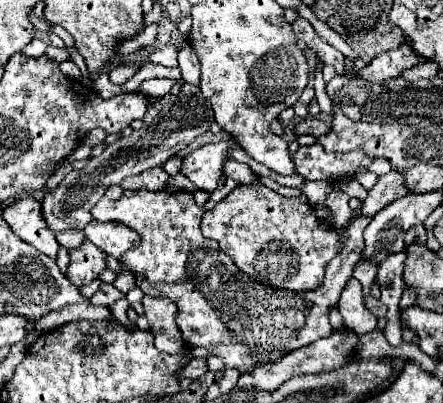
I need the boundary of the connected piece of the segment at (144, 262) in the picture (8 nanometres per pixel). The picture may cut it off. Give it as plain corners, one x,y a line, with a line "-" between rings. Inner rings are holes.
138,189
130,197
120,197
118,201
110,201
102,197
92,211
92,217
96,221
118,221
124,223
126,227
134,229
140,233
142,243
140,247
134,249
134,253
124,253
120,261
126,265
128,271
134,273
136,285
150,297
166,297
176,303
178,315
176,315
176,325
182,331
184,341
190,347
204,347
212,355
218,355
224,361
224,369
238,369
240,375
246,371
254,371
258,363
270,363
270,359
282,359
282,355
288,355
290,351
310,345
322,337
332,335
330,327
330,311
336,307
340,293
344,291
348,279
352,277
354,265
360,259
362,251
362,233
366,225
370,223
370,217
356,217
352,225
346,229
348,241
344,249
340,251
338,257
334,257
326,265
326,279
324,285
314,289
314,291
302,291
302,293
292,293
286,289
274,289
266,287
254,279
250,279
246,273
238,271
234,261
224,255
218,247
216,241
210,241
202,235
200,231
200,221
202,221
204,209
198,207
192,199
192,193
188,191
178,191
176,195
166,195
162,191
146,191

